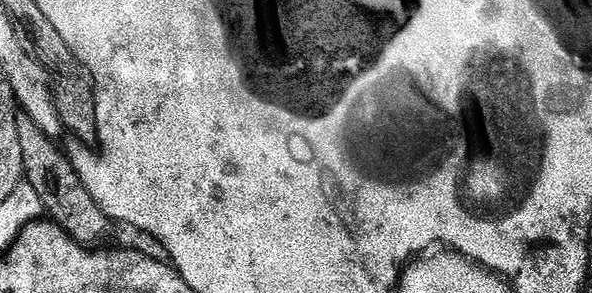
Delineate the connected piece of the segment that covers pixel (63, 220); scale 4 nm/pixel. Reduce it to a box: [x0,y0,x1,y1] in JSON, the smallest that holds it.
[18,117,110,248]

